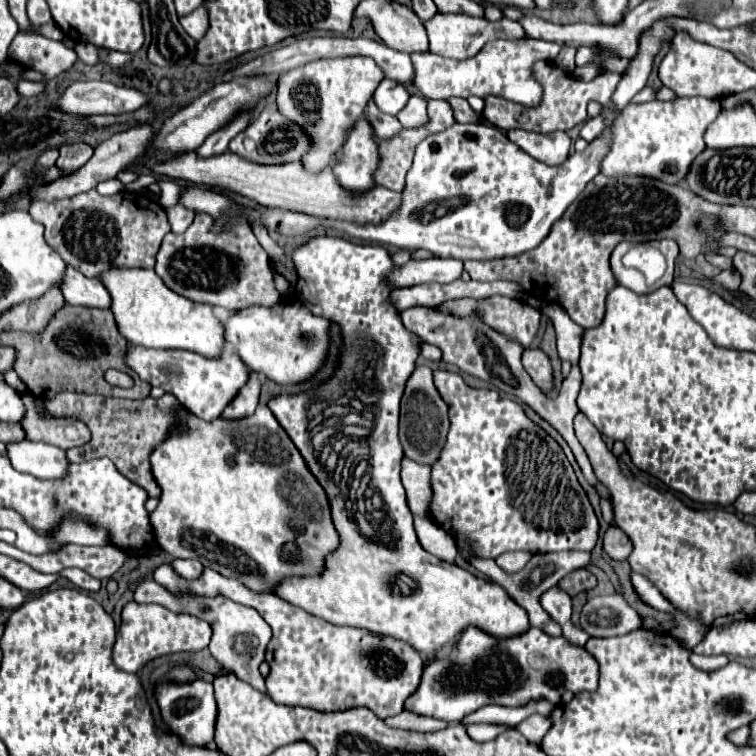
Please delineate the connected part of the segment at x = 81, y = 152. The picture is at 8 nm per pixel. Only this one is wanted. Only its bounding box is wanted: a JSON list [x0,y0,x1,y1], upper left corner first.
[56,144,94,176]

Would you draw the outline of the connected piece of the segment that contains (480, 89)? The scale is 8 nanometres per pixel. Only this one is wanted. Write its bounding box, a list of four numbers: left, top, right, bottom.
[412,38,561,106]

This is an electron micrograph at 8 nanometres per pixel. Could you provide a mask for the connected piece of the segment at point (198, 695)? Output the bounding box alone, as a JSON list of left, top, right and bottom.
[154,680,216,746]

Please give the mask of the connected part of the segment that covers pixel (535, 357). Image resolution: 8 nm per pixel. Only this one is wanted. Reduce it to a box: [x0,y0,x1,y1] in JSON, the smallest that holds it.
[522,348,554,394]

